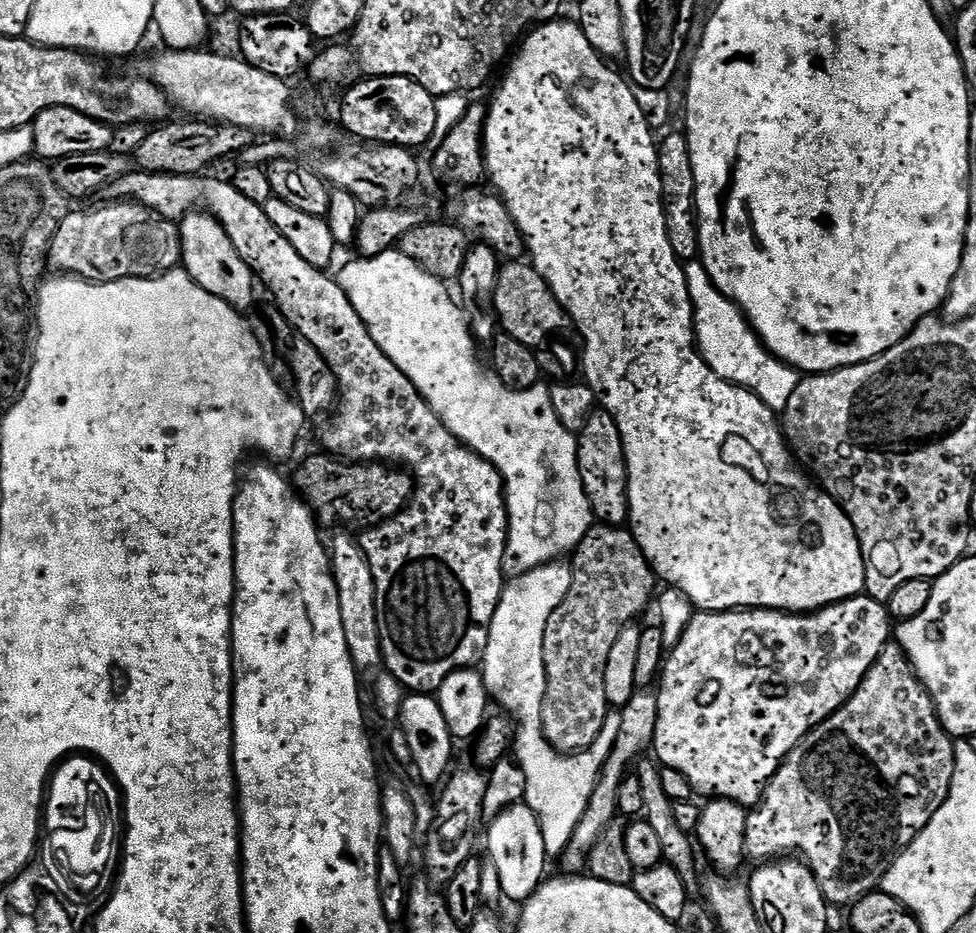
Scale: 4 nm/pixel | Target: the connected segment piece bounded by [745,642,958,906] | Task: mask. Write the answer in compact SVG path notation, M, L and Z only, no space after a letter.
M889 642L879 654L876 664L866 674L864 681L854 690L853 696L836 713L808 732L806 738L802 738L802 742L794 746L794 750L790 750L788 757L781 762L780 769L776 771L774 778L764 785L764 797L747 813L745 853L749 857L752 855L756 862L771 862L777 858L795 854L811 868L829 905L855 904L867 892L875 892L881 887L886 870L891 866L892 861L904 851L906 846L910 846L910 842L914 842L914 838L926 827L930 818L934 818L942 802L946 802L946 798L952 791L954 766L958 755L957 745L952 744L955 744L953 737L949 736L948 731L942 726L930 694L916 677L916 672L908 663L906 654L899 644Z

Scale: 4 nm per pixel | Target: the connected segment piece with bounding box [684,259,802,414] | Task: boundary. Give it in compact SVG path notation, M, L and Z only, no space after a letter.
M699 259L687 261L684 264L684 273L686 274L686 286L690 290L690 298L692 299L692 318L696 329L696 346L700 349L700 355L704 357L705 362L710 366L710 370L714 370L714 374L718 374L726 382L750 390L773 412L777 414L783 413L786 402L790 402L794 390L800 385L801 373L785 364L784 361L779 360L778 357L772 355L764 347L764 341L756 335L756 331L749 324L747 318L744 317L744 313L740 311L735 300L726 299L713 286L710 274L704 269Z

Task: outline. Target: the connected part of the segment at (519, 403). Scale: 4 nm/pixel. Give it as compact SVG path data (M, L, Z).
M391 250L376 257L352 260L338 273L338 279L346 298L358 310L358 318L370 330L370 338L378 342L382 354L414 382L418 394L438 414L449 436L475 452L483 460L489 460L504 480L504 499L508 501L508 541L504 555L504 575L515 578L543 564L575 553L576 547L592 528L592 507L584 493L578 454L577 437L567 432L554 414L550 402L549 385L541 382L532 388L518 390L508 388L496 377L487 363L480 361L476 353L478 343L472 335L472 325L455 295L448 293L449 285L432 276L414 258L406 258L399 250Z

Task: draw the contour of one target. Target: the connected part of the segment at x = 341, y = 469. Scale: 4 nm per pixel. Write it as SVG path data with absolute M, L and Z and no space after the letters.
M331 454L319 455L308 456L297 466L294 487L321 525L364 520L367 516L372 522L389 520L412 498L414 481L411 475L391 463L349 462Z

